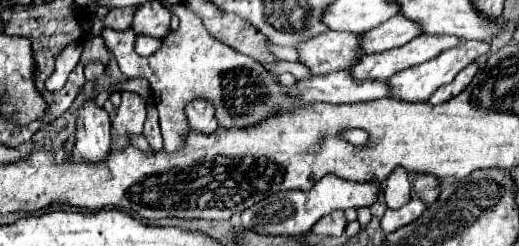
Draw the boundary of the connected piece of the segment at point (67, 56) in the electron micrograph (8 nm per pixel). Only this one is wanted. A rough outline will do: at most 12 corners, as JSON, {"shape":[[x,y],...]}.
{"shape":[[82,43],[64,49],[56,59],[54,77],[46,89],[58,89],[66,83],[70,71],[78,65]]}

